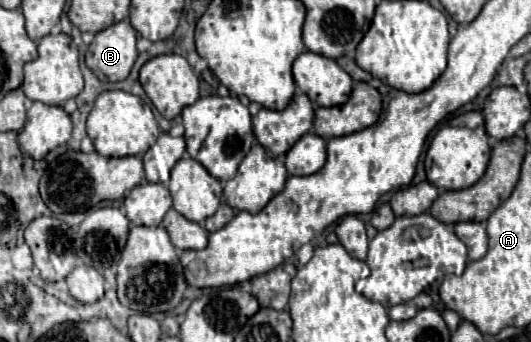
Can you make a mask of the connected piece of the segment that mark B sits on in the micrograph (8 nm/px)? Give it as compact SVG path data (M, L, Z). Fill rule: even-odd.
M128 20L100 30L86 50L86 66L98 78L106 78L108 82L124 80L136 58L136 32Z

